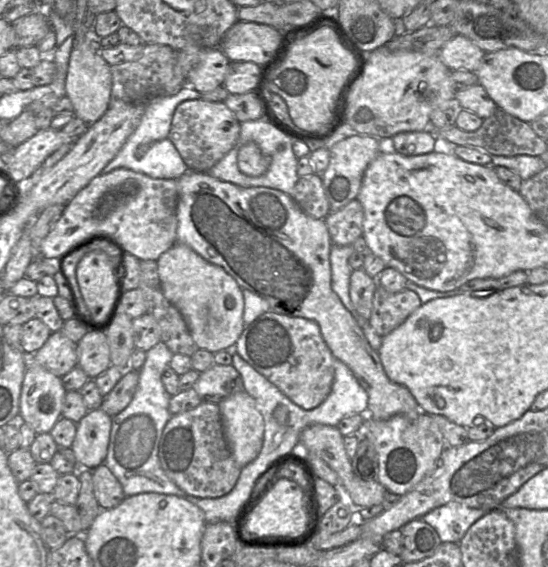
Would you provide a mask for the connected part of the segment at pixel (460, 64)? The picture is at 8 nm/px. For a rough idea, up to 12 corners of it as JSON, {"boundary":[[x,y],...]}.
{"boundary":[[455,34],[437,55],[451,71],[476,72],[485,52]]}

